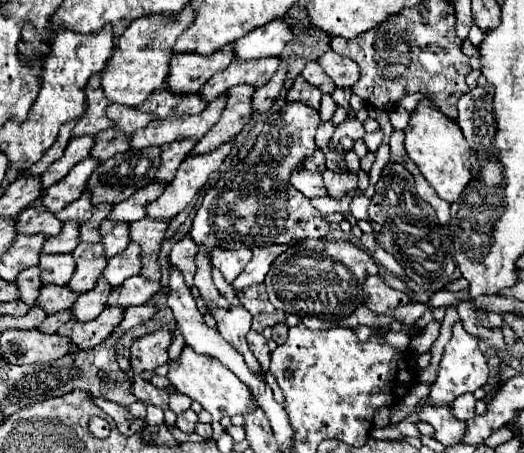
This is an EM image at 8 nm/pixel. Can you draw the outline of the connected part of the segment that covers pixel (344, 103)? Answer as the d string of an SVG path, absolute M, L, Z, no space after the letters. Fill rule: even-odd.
M335 88L335 92L333 92L335 104L341 106L341 108L345 108L347 116L355 116L355 110L349 106L349 98L351 98L351 90L347 90L347 88Z

